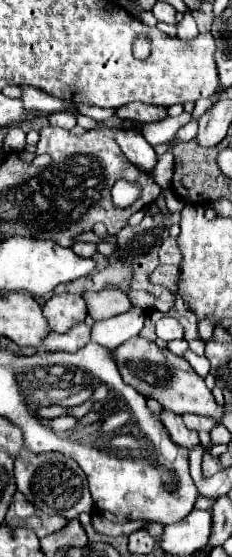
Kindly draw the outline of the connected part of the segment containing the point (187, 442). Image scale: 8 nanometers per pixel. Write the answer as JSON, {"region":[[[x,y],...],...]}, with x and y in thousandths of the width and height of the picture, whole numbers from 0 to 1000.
{"region":[[[703,734],[703,738],[694,738],[694,759],[711,763],[711,770],[728,774],[737,788],[746,788],[763,799],[789,799],[789,803],[806,803],[806,806],[832,806],[832,803],[858,795],[849,777],[797,767],[780,745]]]}

